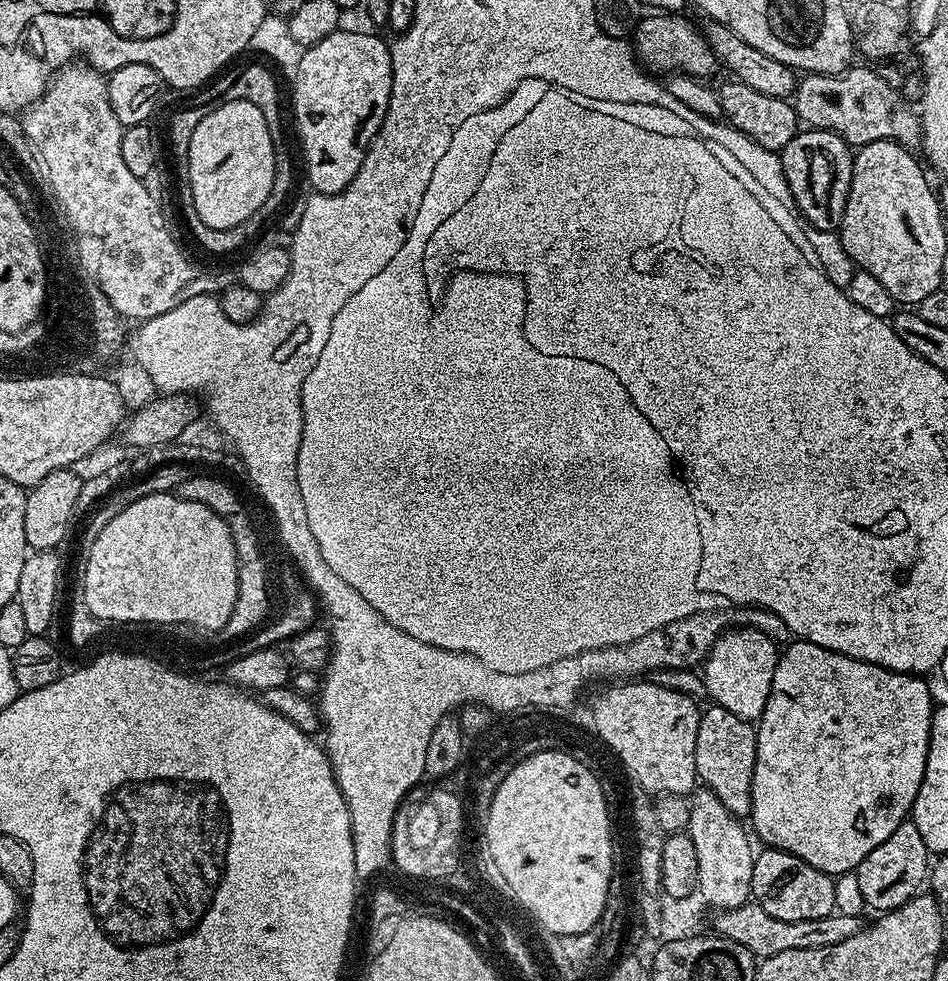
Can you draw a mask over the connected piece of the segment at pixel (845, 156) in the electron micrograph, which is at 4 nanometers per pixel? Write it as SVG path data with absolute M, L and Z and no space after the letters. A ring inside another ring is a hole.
M812 128L811 130L798 131L793 140L787 142L778 155L788 188L787 195L792 195L792 200L796 203L794 205L795 211L803 219L805 216L805 221L817 228L818 231L836 232L842 222L842 214L846 210L846 198L850 194L852 158L854 155L850 145L837 132L830 132L826 128Z

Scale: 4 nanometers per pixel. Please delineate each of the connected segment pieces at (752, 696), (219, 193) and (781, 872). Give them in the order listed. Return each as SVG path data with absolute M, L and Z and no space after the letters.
M732 608L728 612L730 617L717 629L713 644L704 649L703 655L694 664L700 669L709 699L717 707L754 722L765 709L780 652L777 641L759 629L759 624L743 621L737 609Z
M223 101L213 107L194 129L190 138L188 168L198 218L217 230L247 225L248 219L270 195L274 183L278 144L272 140L262 112L246 101Z
M765 847L763 851L755 853L751 899L760 904L766 914L786 922L802 922L806 918L826 918L836 912L833 877L814 870L810 862L802 862L802 858L780 848Z

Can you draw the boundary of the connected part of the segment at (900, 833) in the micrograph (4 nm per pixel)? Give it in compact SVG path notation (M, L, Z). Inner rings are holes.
M910 822L902 823L882 846L874 846L866 858L855 870L862 898L866 898L868 908L876 914L892 912L901 908L907 900L912 899L925 887L930 876L930 853L926 842L922 842L922 834L918 834L918 826ZM929 859L929 860L928 860Z

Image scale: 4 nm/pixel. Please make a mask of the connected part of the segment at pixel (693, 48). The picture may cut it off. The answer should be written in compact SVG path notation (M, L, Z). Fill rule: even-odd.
M648 14L640 21L634 33L634 51L637 61L649 73L663 74L683 73L686 76L707 78L715 68L718 68L716 56L704 40L699 27L688 20L683 20L680 14Z

